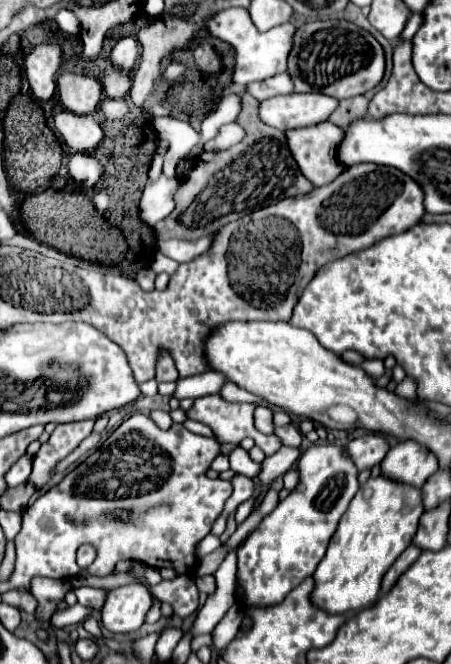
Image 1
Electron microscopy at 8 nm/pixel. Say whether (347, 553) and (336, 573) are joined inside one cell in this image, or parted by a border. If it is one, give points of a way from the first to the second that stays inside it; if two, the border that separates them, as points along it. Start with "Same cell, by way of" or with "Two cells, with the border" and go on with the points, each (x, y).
Same cell, by way of (351, 573)

